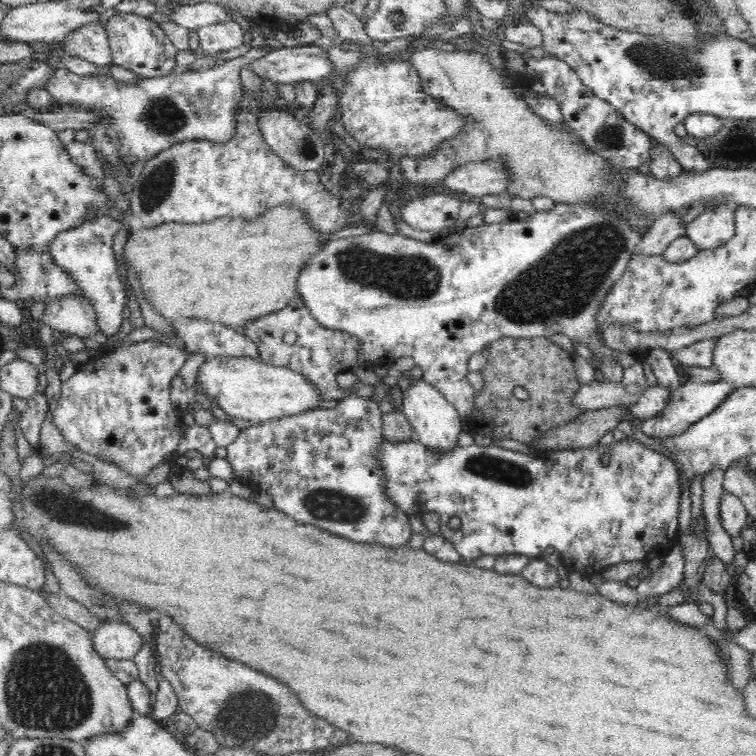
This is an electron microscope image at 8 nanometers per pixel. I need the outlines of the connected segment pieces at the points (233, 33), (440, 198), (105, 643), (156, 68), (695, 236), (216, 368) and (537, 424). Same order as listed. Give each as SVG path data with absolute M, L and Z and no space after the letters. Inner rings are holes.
M235 21L200 26L197 28L197 33L200 38L198 49L206 56L220 56L220 54L234 50L234 48L244 44L244 28Z
M442 193L415 198L401 207L402 218L414 229L440 232L456 222L460 201Z
M116 620L102 624L93 635L93 641L100 655L116 660L134 659L143 647L143 636Z
M116 13L105 26L110 46L113 54L113 64L122 66L134 72L136 76L142 78L162 78L170 74L177 65L177 48L172 39L161 29L161 26L149 17L138 16L137 14L119 14Z
M728 200L717 207L707 207L686 228L686 234L702 249L724 246L736 236L736 209L740 204Z
M217 357L206 359L198 372L201 387L214 396L230 417L251 423L274 418L294 417L324 404L324 393L308 375L287 366L270 365L250 357Z
M502 337L500 340L492 342L492 345L488 347L488 352L489 362L481 371L485 385L476 396L475 414L470 433L483 432L490 438L512 438L526 442L550 428L566 424L579 416L580 411L571 406L569 398L578 390L580 383L570 355L560 346L554 344L547 337ZM518 386L529 391L529 399L516 398L514 390Z

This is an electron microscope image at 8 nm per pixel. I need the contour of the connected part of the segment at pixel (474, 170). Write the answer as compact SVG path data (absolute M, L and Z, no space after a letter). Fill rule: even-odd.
M499 161L467 162L440 180L440 186L458 194L482 198L506 191L507 174Z

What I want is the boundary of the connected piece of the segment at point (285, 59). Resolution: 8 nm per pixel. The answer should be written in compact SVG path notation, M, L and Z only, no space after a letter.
M316 45L270 48L262 56L246 64L252 74L274 84L296 84L316 81L331 73L331 60L325 50Z

